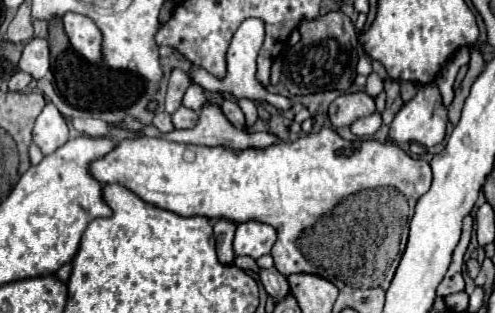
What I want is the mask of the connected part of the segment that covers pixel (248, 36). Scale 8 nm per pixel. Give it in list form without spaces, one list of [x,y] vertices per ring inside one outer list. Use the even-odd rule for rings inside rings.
[[[247,18],[235,32],[233,40],[231,40],[231,46],[229,46],[226,54],[227,62],[227,76],[223,80],[217,80],[215,76],[211,76],[207,70],[199,68],[199,66],[191,66],[189,70],[189,78],[197,84],[201,84],[205,90],[215,90],[215,92],[229,92],[233,94],[235,98],[251,98],[251,100],[263,100],[263,102],[269,102],[271,106],[277,106],[277,108],[289,108],[291,106],[291,100],[289,98],[283,98],[279,94],[269,94],[261,82],[257,80],[255,72],[255,58],[257,58],[257,52],[263,44],[263,38],[265,38],[265,28],[263,28],[263,20],[259,18]]]

